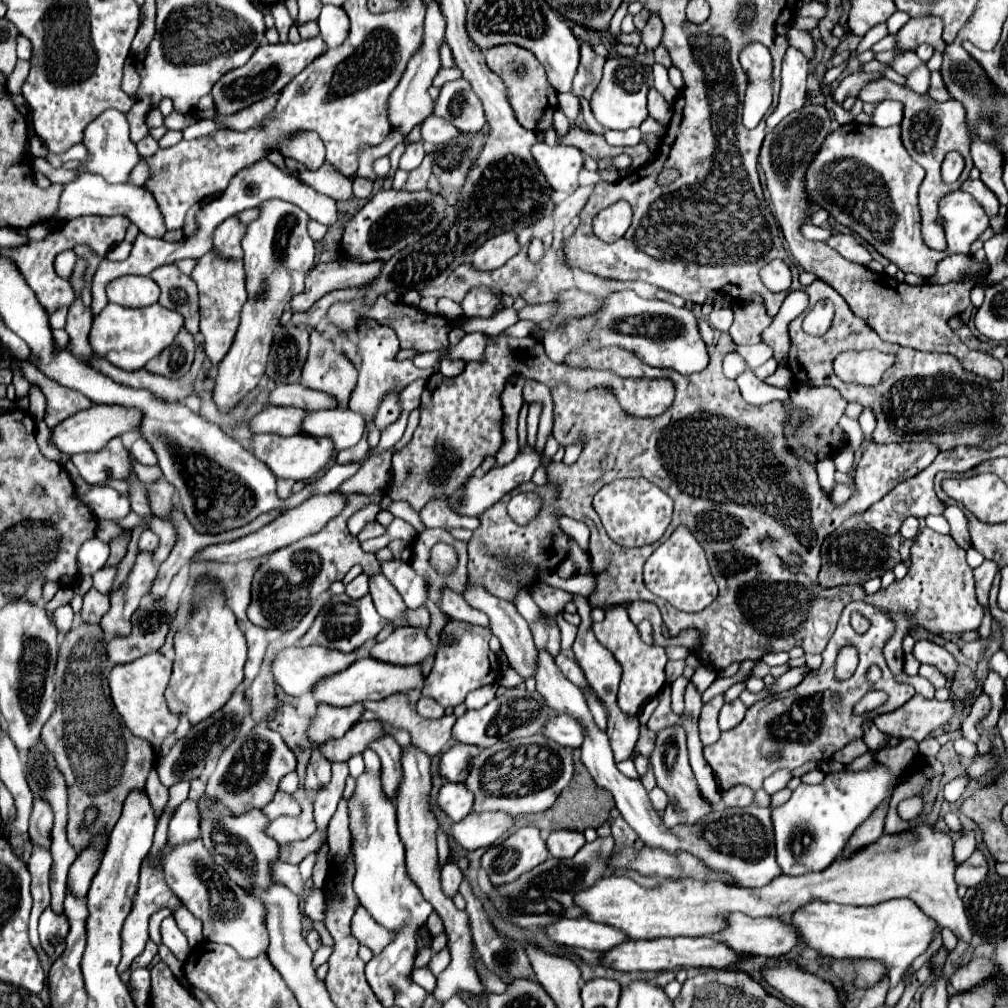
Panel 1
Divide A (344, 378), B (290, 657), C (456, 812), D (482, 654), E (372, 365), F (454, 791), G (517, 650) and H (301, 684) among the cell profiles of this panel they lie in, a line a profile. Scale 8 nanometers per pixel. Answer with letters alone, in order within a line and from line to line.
A
B H
C F
D
E
G

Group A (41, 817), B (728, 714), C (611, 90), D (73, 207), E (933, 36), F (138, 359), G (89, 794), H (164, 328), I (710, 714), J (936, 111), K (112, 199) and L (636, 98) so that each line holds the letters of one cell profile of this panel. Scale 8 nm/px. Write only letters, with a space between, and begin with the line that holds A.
A
B
C L
D K
E
F H
G
I
J

